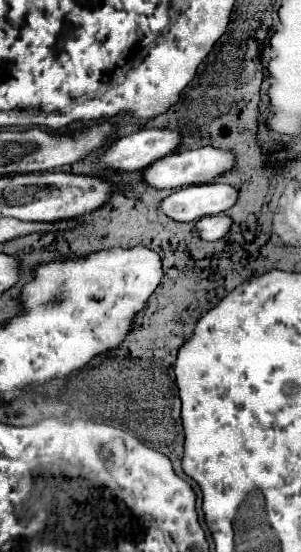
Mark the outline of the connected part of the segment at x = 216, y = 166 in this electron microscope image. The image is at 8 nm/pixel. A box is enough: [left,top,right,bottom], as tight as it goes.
[145,148,235,188]

